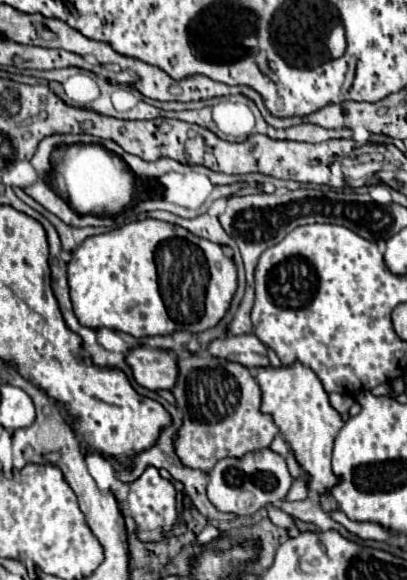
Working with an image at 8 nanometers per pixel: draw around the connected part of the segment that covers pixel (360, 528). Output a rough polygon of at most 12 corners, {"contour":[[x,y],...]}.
{"contour":[[341,510],[331,514],[361,540],[387,542],[391,532],[375,522],[349,520]]}

